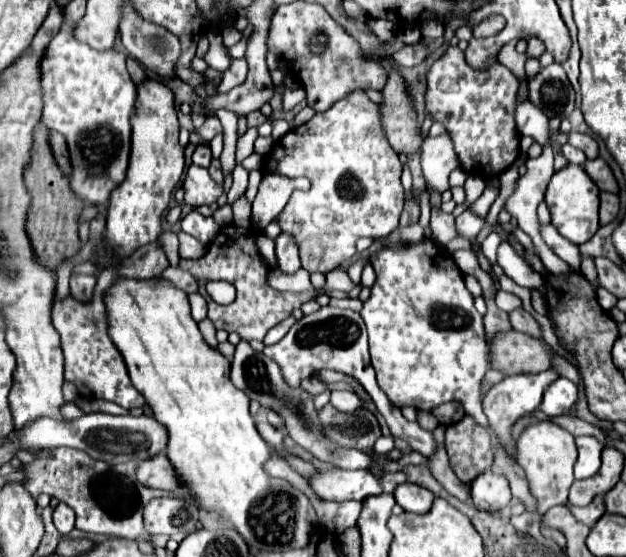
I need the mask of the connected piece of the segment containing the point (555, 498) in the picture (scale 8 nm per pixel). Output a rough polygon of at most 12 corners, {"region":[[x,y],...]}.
{"region":[[531,423],[517,439],[539,507],[510,522],[541,537],[541,515],[567,503],[575,439],[555,423]]}

